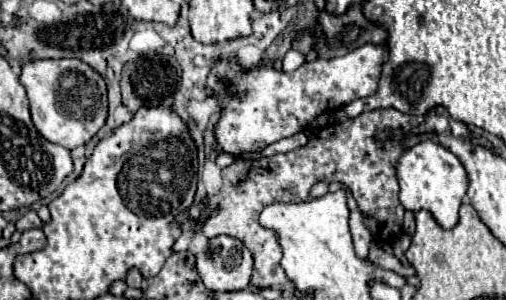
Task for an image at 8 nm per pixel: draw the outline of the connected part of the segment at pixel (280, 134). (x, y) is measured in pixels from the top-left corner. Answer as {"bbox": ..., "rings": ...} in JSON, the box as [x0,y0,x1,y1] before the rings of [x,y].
{"bbox":[207,43,387,155],"rings":[[[367,43],[343,57],[303,63],[293,73],[283,73],[273,67],[241,71],[233,61],[215,63],[207,77],[207,87],[209,93],[221,99],[221,119],[215,125],[217,147],[223,153],[233,155],[261,151],[265,145],[305,129],[319,113],[375,93],[381,65],[387,61],[387,57],[387,47]]]}

